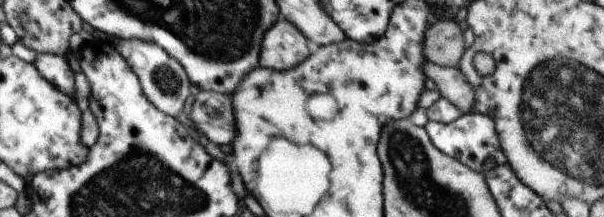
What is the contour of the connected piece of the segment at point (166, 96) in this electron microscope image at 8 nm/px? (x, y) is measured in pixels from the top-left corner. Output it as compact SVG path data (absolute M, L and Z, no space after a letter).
M139 38L121 39L115 47L140 77L144 92L153 102L153 105L156 105L166 114L177 117L183 111L183 107L191 95L192 79L185 66L161 45L157 45L157 42L148 42Z

